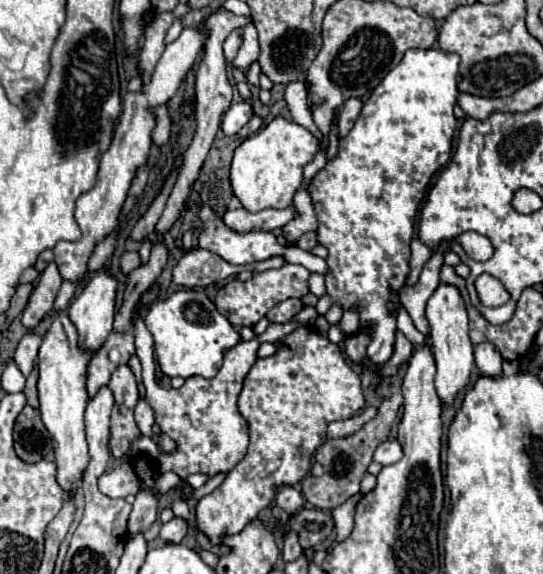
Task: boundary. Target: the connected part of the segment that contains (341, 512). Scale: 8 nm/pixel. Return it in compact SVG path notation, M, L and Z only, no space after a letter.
M353 495L349 501L333 509L333 519L335 519L335 529L337 529L337 541L343 541L351 529L353 529L353 513L355 513L355 503L361 499L359 495Z

